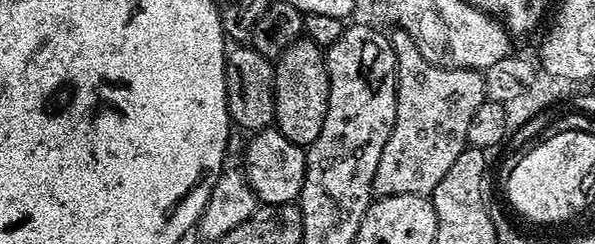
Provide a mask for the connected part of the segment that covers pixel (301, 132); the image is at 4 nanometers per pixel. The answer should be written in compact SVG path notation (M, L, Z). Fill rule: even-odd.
M301 39L286 47L286 51L275 58L272 71L274 91L275 128L279 129L290 143L307 147L318 139L322 123L326 119L326 107L330 99L328 66L321 46L307 39Z

